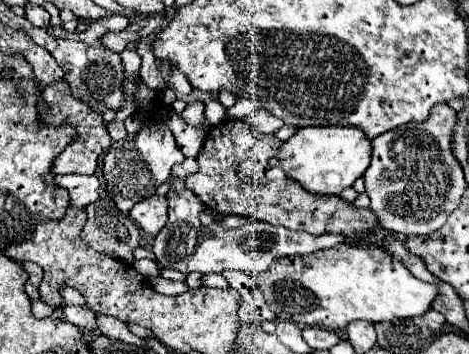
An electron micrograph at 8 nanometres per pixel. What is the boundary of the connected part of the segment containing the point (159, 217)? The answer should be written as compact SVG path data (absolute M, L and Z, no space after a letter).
M149 196L137 202L129 216L149 234L159 234L167 222L167 200L161 196Z

